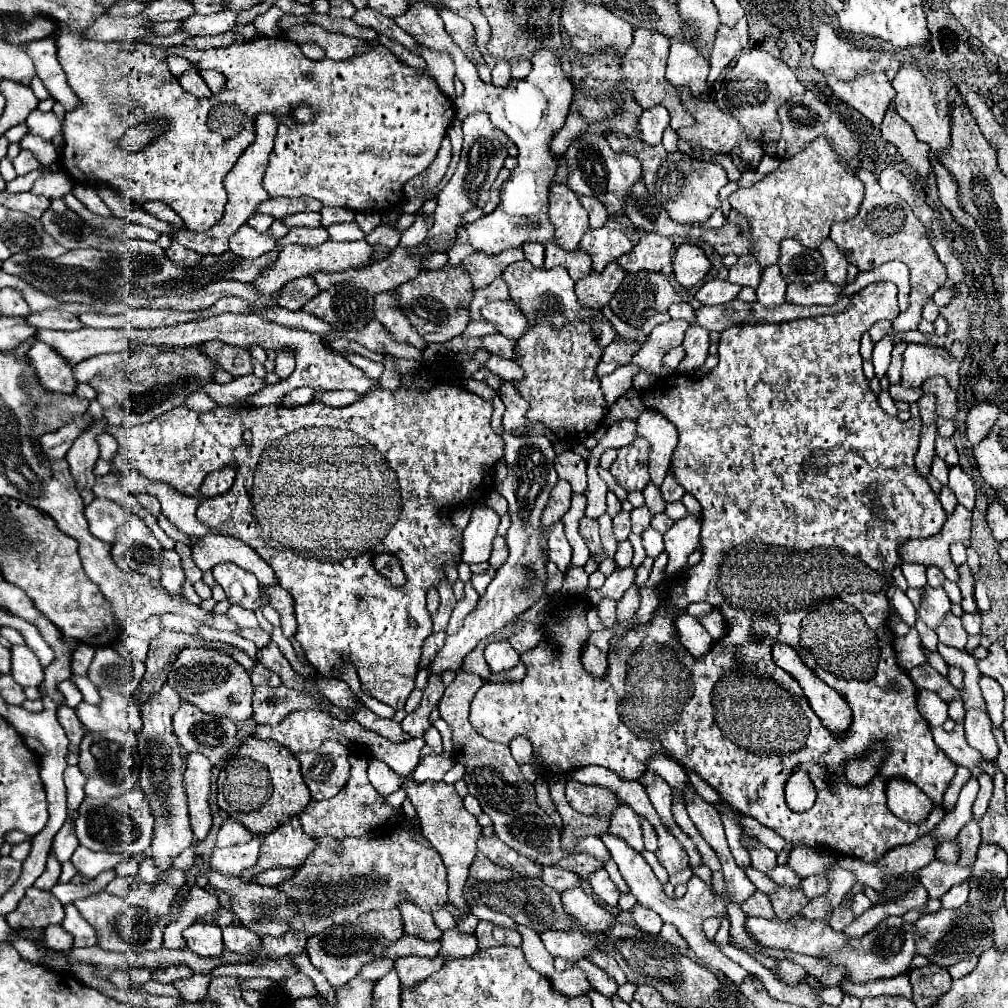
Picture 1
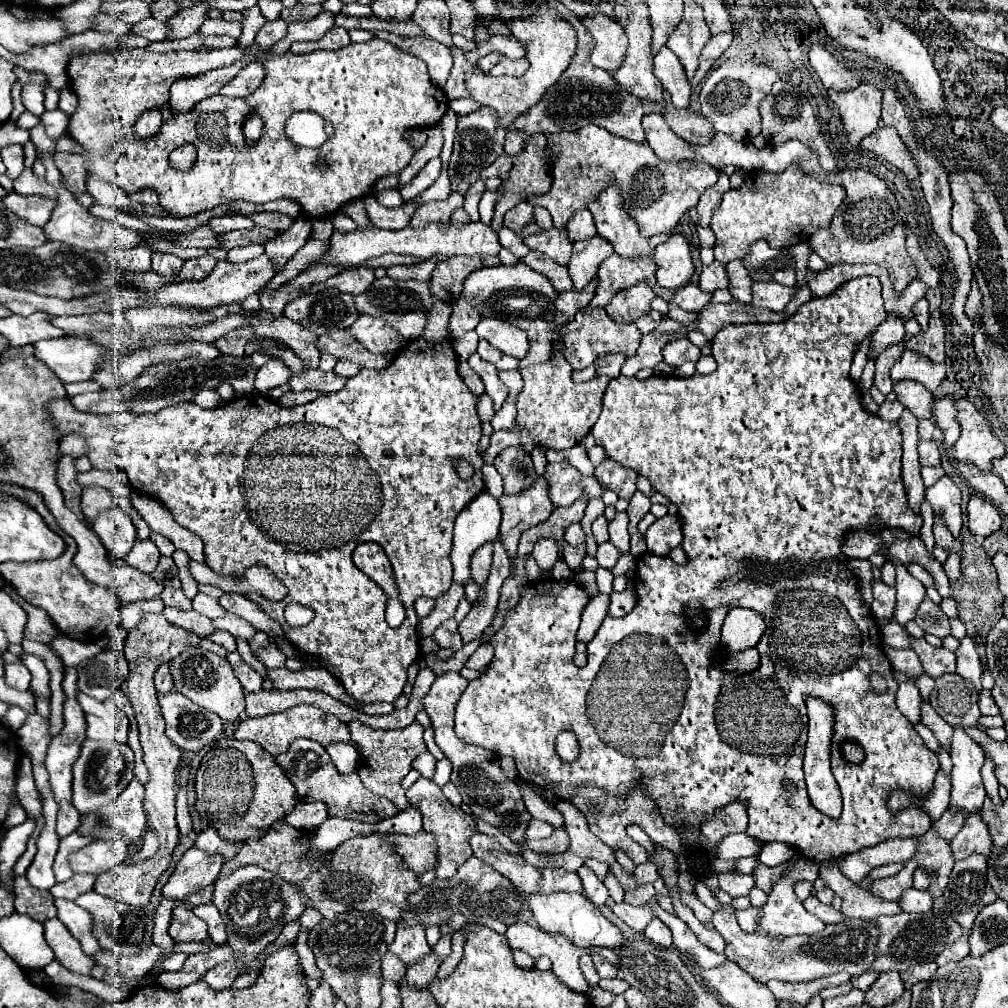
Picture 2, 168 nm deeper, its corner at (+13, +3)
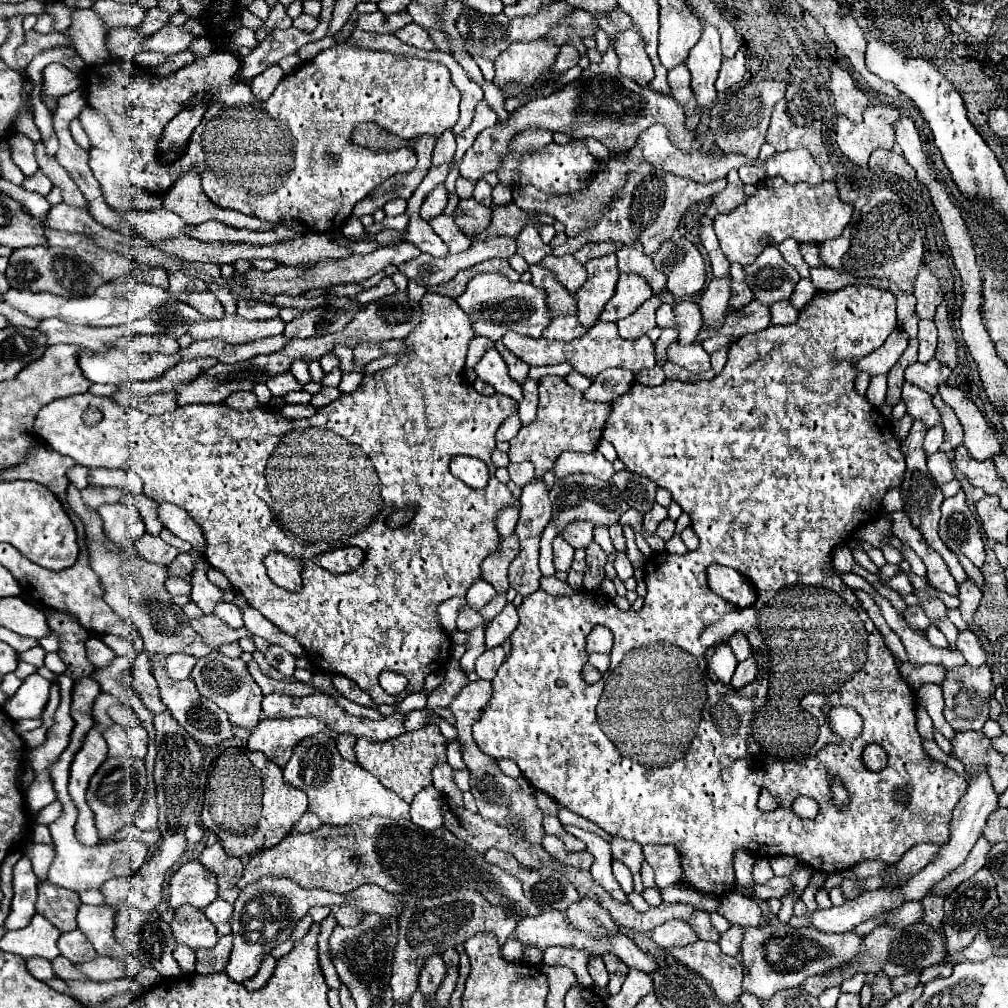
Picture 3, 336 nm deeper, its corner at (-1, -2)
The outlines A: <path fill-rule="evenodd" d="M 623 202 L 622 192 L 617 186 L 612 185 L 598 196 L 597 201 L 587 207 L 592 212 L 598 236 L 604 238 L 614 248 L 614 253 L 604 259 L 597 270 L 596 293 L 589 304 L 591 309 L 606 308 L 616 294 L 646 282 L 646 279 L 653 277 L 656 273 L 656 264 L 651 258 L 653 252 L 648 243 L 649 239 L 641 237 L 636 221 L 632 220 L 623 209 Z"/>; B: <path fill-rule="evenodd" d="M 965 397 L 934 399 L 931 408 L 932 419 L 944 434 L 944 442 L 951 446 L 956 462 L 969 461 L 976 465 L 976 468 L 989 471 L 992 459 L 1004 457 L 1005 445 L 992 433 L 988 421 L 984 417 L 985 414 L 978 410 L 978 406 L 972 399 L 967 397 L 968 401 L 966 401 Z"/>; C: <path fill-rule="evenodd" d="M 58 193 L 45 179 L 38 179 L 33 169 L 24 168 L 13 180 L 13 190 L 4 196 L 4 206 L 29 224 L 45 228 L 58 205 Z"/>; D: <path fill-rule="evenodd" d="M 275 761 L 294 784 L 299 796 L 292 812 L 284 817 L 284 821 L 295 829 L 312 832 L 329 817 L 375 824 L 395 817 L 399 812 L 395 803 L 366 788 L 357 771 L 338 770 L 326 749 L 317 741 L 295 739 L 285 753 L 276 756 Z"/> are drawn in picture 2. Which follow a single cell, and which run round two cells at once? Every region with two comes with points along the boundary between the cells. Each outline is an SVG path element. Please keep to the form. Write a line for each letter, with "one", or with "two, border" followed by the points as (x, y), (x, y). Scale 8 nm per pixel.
A: two, border (614, 253), (629, 259), (650, 257)
B: two, border (953, 398), (959, 434), (955, 443), (951, 446)
C: two, border (13, 190), (25, 195), (39, 193), (56, 198)
D: two, border (299, 800), (319, 800), (327, 808), (329, 816)

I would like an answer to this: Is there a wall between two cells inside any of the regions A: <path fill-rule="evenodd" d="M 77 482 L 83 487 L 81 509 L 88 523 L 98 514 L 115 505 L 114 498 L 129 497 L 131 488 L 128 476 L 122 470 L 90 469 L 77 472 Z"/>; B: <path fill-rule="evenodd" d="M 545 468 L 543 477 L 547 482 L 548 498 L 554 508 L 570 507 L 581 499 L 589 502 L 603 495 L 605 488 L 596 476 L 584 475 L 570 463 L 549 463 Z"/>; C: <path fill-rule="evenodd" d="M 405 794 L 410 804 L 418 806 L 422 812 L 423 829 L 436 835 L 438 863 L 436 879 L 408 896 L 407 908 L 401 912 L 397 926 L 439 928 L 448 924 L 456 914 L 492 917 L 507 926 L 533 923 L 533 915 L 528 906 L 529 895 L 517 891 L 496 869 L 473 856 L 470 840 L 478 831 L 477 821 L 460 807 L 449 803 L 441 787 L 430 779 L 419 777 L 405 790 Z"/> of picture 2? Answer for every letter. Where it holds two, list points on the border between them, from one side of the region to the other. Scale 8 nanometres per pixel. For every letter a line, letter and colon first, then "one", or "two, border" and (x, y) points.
A: two, border (83, 487), (87, 485), (103, 486), (113, 498)
B: one
C: two, border (472, 856), (451, 876), (440, 879), (436, 878)

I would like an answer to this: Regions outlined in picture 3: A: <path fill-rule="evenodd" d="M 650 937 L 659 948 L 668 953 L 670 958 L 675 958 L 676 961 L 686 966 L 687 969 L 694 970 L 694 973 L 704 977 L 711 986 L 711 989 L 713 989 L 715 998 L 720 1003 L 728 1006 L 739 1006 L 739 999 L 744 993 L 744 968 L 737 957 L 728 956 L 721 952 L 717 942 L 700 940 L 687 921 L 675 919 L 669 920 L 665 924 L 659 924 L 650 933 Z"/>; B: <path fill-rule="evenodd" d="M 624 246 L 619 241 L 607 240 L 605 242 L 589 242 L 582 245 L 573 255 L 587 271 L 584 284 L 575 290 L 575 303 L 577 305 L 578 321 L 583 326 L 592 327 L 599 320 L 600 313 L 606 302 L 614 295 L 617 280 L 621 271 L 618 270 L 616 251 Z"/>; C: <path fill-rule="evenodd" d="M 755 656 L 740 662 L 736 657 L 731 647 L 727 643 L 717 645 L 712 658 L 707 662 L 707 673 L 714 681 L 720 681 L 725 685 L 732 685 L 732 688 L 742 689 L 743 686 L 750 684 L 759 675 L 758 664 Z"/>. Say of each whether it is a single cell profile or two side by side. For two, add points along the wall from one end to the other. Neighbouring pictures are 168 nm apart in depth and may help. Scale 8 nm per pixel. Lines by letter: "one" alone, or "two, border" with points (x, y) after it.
A: two, border (698, 939), (685, 945), (676, 945), (667, 952)
B: two, border (614, 253), (592, 257), (584, 264)
C: two, border (739, 661), (729, 681), (730, 684)

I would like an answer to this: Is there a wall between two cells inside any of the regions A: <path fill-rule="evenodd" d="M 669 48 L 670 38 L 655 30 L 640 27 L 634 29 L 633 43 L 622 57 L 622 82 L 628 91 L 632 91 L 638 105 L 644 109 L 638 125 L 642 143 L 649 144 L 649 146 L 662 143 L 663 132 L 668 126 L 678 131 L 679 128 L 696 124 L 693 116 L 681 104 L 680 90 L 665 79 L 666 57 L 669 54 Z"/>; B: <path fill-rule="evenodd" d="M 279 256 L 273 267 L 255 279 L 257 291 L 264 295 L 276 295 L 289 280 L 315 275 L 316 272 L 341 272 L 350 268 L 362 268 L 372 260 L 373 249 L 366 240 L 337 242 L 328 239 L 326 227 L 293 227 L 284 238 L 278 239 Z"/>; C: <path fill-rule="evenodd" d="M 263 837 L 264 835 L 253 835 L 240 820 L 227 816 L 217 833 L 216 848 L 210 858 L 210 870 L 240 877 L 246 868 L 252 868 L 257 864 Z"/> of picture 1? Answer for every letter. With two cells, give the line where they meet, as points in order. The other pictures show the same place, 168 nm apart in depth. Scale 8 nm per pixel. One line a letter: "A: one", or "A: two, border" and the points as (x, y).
A: two, border (644, 109), (658, 104), (663, 106), (667, 110), (669, 125)
B: two, border (327, 240), (315, 246), (287, 243), (279, 251)
C: two, border (254, 835), (245, 843), (227, 847), (216, 847)

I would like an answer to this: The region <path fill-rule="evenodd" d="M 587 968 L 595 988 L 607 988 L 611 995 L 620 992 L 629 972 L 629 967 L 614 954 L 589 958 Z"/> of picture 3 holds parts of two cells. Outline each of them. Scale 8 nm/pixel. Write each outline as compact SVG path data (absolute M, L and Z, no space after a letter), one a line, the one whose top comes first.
M605 954L602 959L609 974L607 989L611 995L617 995L624 984L624 980L626 980L629 967L621 962L618 957L614 957L614 954Z
M595 956L589 958L587 968L590 973L590 977L592 977L592 981L594 981L595 988L607 988L609 974L602 957Z

